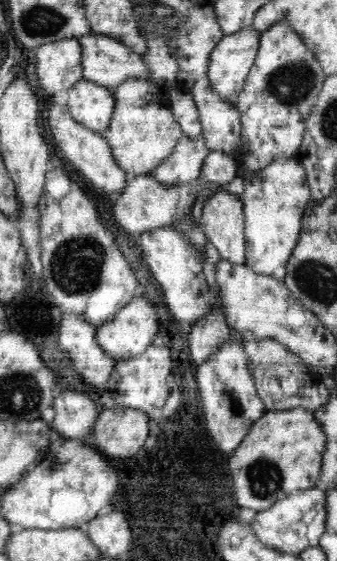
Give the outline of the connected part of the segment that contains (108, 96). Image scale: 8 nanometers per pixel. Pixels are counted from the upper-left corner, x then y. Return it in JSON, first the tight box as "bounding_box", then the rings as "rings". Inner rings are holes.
{"bounding_box":[67,78,115,132],"rings":[[[82,78],[68,89],[67,107],[71,117],[85,129],[103,132],[115,107],[114,92]]]}

